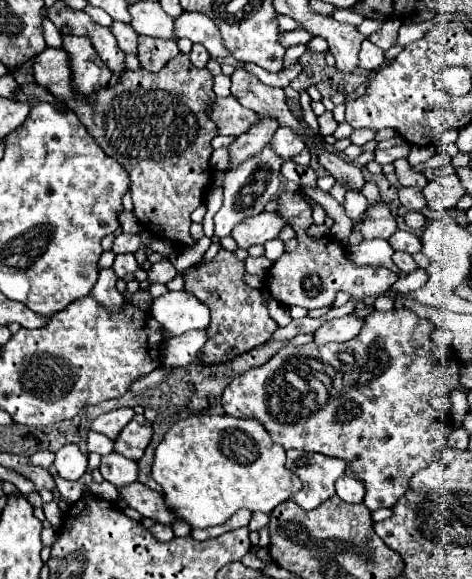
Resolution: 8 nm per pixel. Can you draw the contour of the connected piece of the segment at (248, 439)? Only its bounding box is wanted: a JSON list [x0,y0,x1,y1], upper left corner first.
[153,415,301,527]

